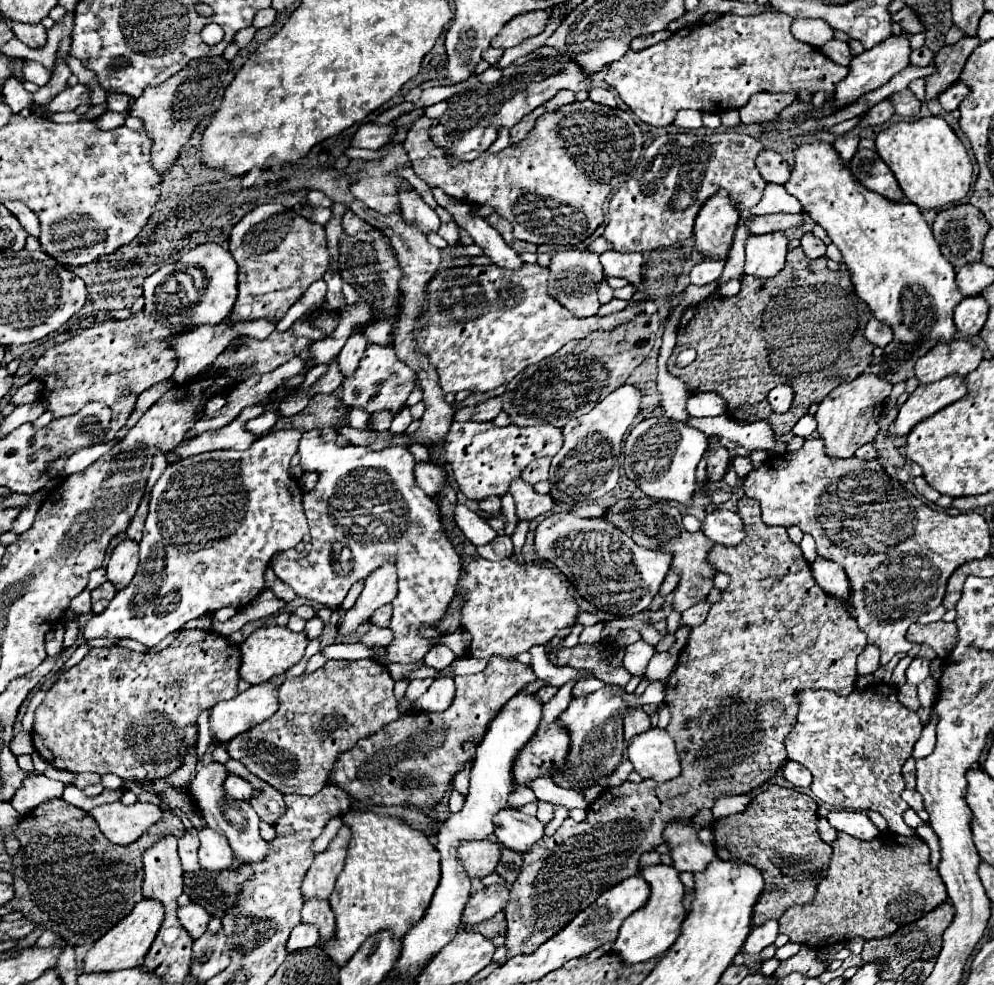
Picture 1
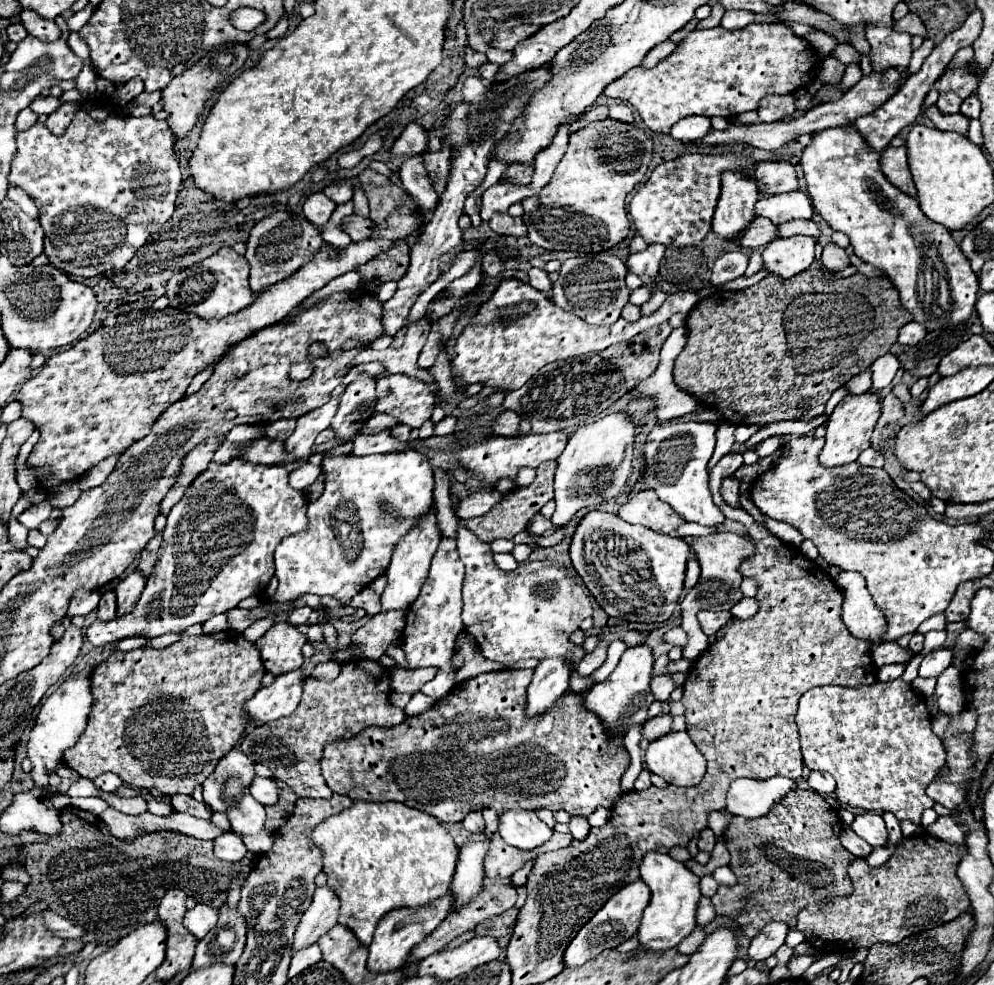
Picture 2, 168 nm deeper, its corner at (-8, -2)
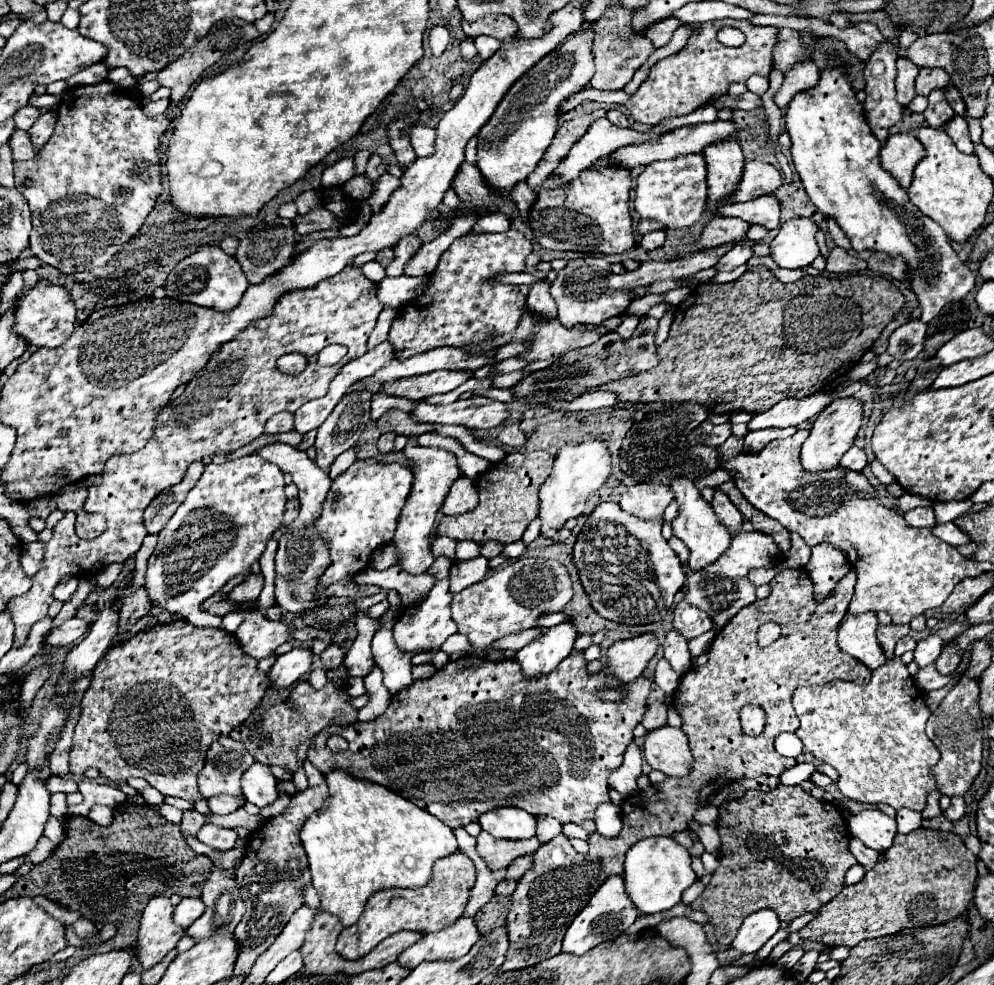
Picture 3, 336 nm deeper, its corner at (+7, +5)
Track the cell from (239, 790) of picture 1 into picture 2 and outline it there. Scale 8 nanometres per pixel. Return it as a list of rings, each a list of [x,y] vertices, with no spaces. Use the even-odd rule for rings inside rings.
[[[255,777],[255,779],[251,781],[251,785],[249,785],[249,791],[251,791],[251,795],[253,795],[259,803],[263,803],[263,805],[275,803],[275,801],[277,801],[277,795],[279,795],[275,781],[269,779],[269,777]]]

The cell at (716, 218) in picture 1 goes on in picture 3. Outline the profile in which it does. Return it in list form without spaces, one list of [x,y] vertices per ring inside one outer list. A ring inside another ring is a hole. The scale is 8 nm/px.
[[[736,136],[710,144],[702,152],[708,164],[708,206],[710,212],[716,212],[728,194],[738,188],[744,170],[744,156]]]

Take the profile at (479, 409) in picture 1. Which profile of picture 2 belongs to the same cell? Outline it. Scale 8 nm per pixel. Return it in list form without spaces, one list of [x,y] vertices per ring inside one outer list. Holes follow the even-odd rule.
[[[503,411],[501,415],[495,417],[491,427],[493,427],[495,435],[517,435],[519,421],[521,421],[521,417],[515,415],[513,411]]]

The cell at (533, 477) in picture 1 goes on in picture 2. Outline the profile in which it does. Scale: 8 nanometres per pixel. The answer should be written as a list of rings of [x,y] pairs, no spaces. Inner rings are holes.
[[[547,461],[547,463],[541,463],[537,467],[537,477],[535,481],[529,485],[529,487],[517,487],[515,491],[503,495],[499,507],[491,509],[487,515],[481,515],[481,517],[473,517],[473,519],[465,519],[467,527],[485,543],[489,543],[491,539],[513,539],[517,533],[525,531],[527,527],[527,521],[529,517],[533,517],[537,511],[541,511],[541,507],[553,499],[553,475],[555,475],[555,469],[557,469],[557,461]]]

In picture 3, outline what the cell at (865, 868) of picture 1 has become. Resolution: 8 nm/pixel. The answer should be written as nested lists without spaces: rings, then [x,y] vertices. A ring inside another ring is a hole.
[[[918,828],[912,834],[898,834],[896,844],[880,854],[876,868],[822,906],[820,916],[802,928],[800,936],[826,946],[854,948],[862,940],[896,934],[904,928],[938,926],[954,920],[968,910],[974,898],[976,862],[978,858],[954,832]]]

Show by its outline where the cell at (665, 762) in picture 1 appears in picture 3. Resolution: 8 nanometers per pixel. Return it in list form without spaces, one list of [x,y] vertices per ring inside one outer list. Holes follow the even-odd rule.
[[[662,726],[648,732],[642,752],[646,762],[666,776],[684,776],[692,768],[688,738],[680,728]]]

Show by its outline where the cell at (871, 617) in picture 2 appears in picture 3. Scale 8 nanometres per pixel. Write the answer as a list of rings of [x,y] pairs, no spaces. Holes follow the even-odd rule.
[[[864,612],[860,616],[846,614],[838,628],[838,644],[840,648],[866,664],[870,670],[880,668],[888,656],[876,640],[878,618],[874,612]]]

